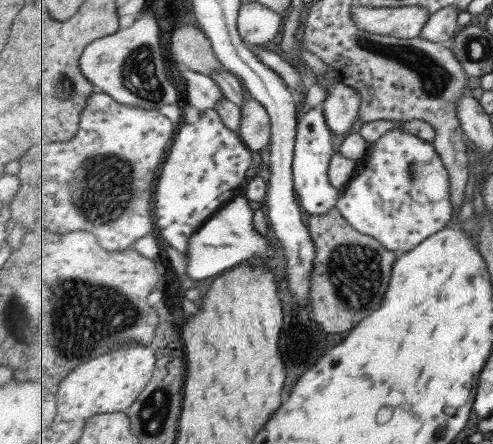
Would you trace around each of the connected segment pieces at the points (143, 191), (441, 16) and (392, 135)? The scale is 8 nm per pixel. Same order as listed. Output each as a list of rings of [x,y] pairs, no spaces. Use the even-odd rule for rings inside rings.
[[[110,94],[91,95],[78,134],[67,142],[36,144],[18,158],[19,188],[7,204],[10,225],[19,224],[25,232],[70,234],[93,232],[100,245],[111,252],[132,249],[131,246],[156,228],[153,222],[153,184],[159,168],[169,154],[175,138],[175,124],[157,110],[121,104]]]
[[[451,6],[433,13],[420,36],[429,39],[429,41],[448,44],[460,29],[457,26],[457,20],[463,11],[456,6]]]
[[[387,130],[383,138],[373,143],[373,154],[357,161],[358,172],[355,172],[354,180],[342,191],[337,209],[358,232],[379,240],[388,250],[405,254],[419,247],[427,238],[443,231],[453,220],[455,208],[451,201],[450,172],[435,146],[413,132]]]

